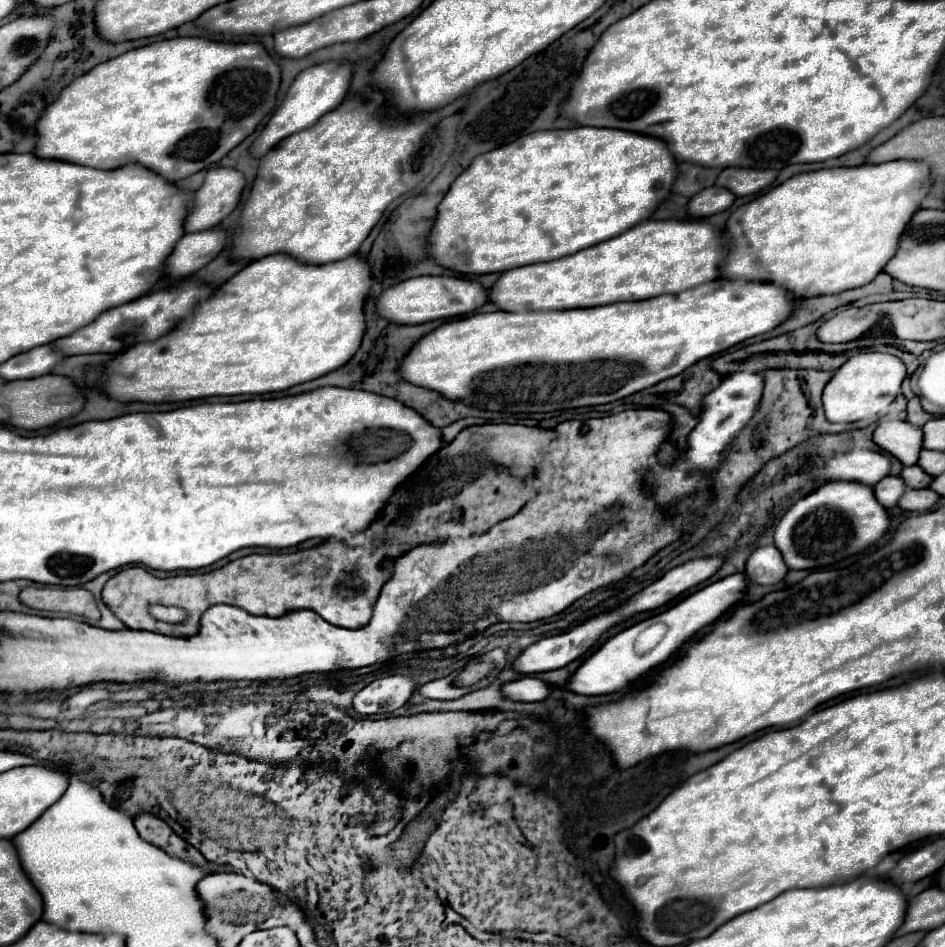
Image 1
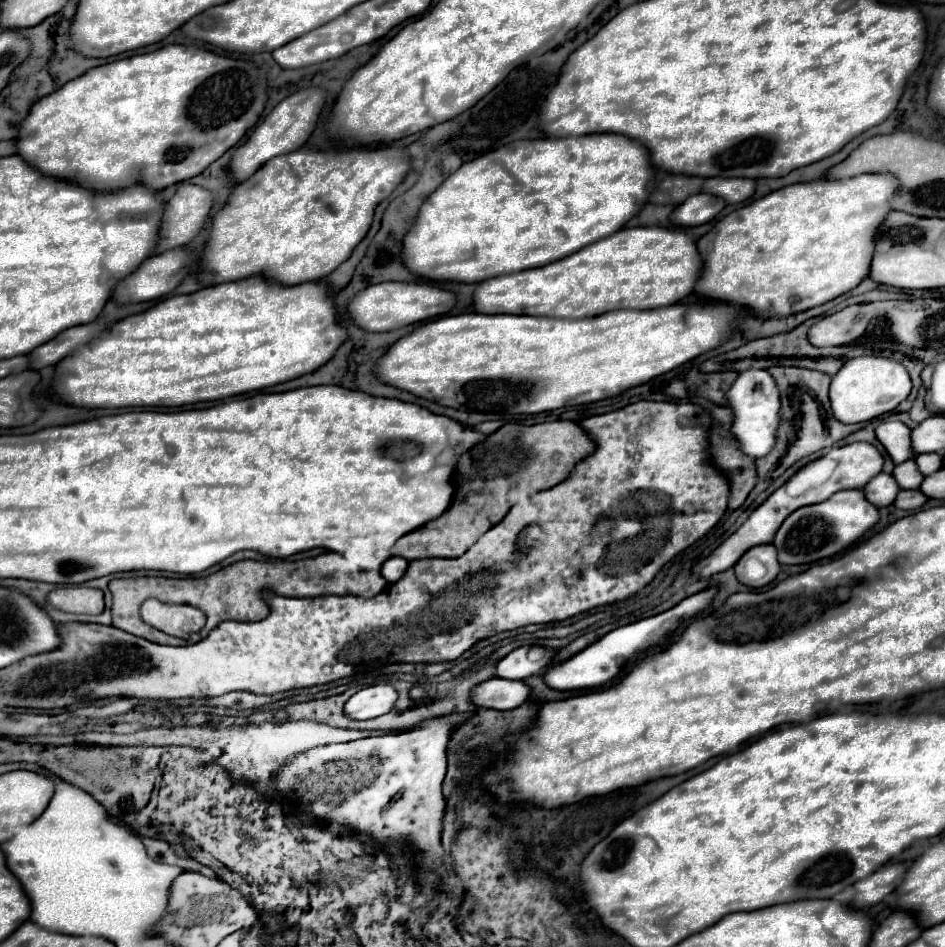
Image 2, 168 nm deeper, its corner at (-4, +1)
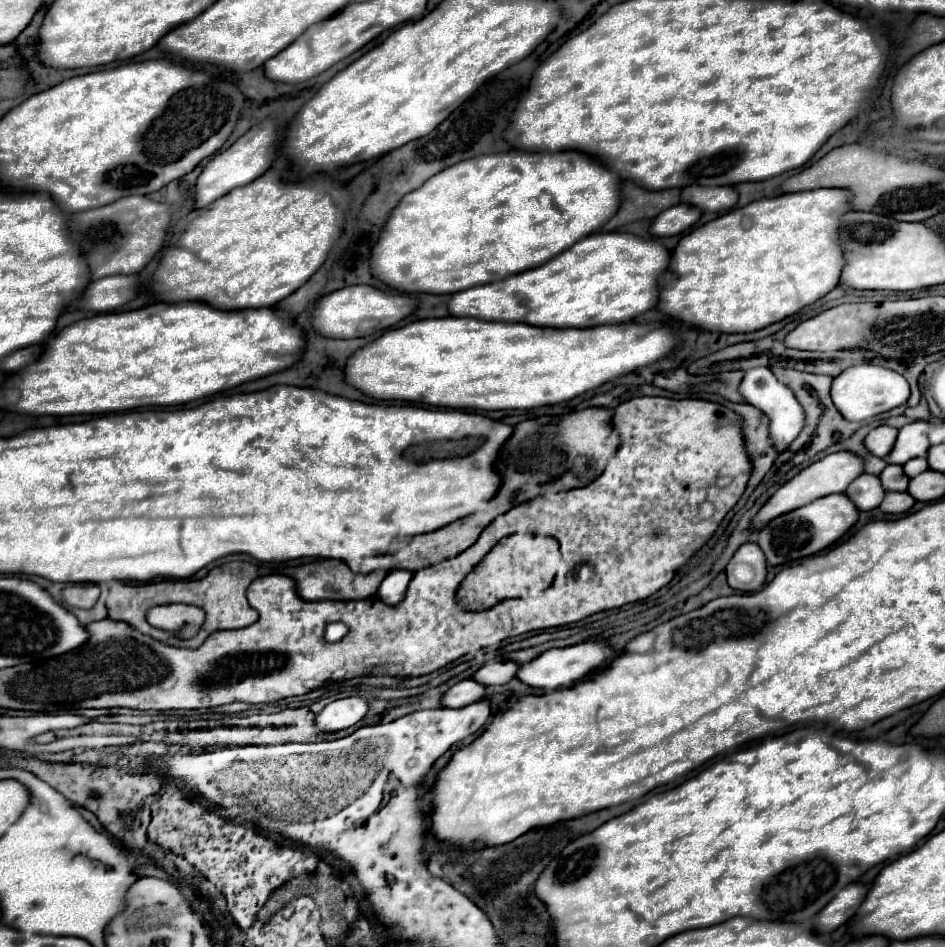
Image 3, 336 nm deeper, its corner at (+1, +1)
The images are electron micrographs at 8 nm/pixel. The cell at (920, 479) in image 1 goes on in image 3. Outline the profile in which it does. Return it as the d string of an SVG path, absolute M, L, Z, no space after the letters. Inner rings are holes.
M892 463L880 473L880 481L882 481L886 491L906 491L910 479L906 479L902 465L894 465Z

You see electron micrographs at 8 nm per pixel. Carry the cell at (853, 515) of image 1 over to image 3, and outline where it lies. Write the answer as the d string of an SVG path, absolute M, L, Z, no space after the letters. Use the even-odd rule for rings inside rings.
M830 495L824 499L816 499L810 505L804 505L800 509L794 509L790 513L784 513L770 521L758 535L758 545L762 547L768 565L784 565L788 561L796 561L802 557L816 555L824 551L826 547L834 545L856 521L858 521L858 507L850 503L850 499L840 495Z

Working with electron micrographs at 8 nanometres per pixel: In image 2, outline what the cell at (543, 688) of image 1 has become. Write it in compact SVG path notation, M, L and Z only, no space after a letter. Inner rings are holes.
M487 679L473 687L471 703L481 709L497 709L507 711L525 703L531 695L531 689L523 681L507 681L507 679Z

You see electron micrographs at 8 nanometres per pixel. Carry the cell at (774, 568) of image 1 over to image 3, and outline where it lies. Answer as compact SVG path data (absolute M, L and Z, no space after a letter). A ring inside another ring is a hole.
M744 543L726 565L728 585L736 591L760 591L766 581L766 557L758 543Z

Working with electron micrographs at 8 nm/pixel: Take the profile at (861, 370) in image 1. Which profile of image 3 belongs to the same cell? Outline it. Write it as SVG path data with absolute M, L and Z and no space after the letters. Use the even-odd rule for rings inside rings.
M862 363L862 365L852 365L844 369L838 377L834 377L830 395L832 395L836 409L846 421L864 421L884 411L890 411L898 405L904 405L906 399L910 397L910 387L908 387L908 381L896 371L870 365L870 363Z

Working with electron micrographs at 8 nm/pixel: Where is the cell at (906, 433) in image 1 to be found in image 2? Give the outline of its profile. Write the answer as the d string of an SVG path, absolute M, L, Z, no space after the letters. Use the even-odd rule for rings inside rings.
M883 421L875 427L877 439L893 459L893 463L903 463L913 459L911 453L911 429L901 421Z

